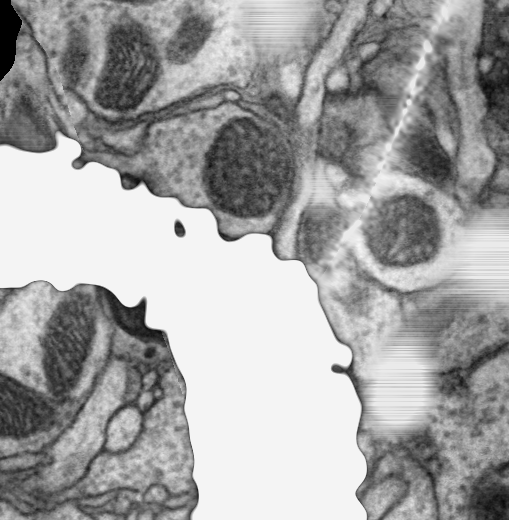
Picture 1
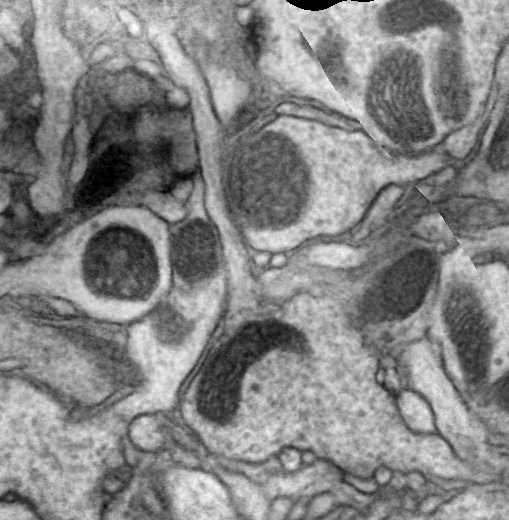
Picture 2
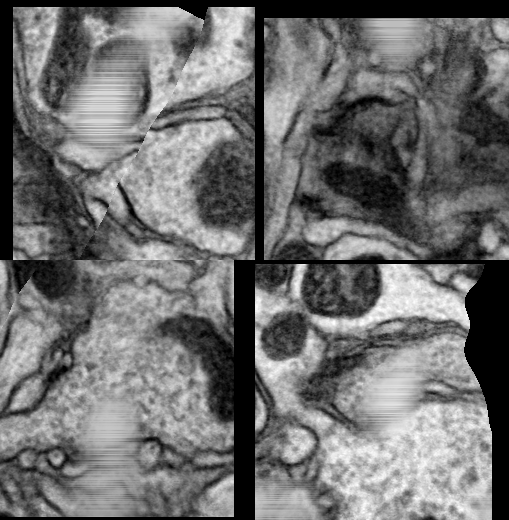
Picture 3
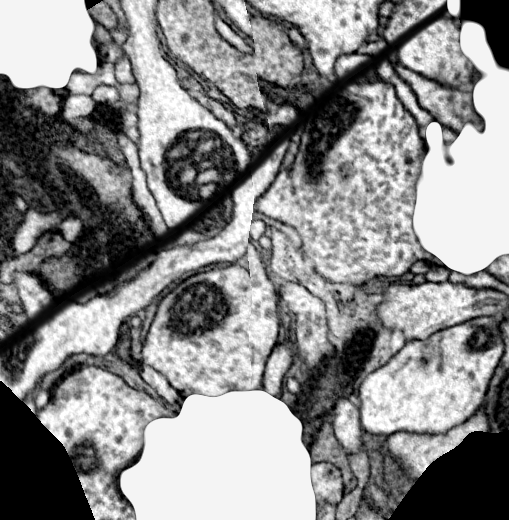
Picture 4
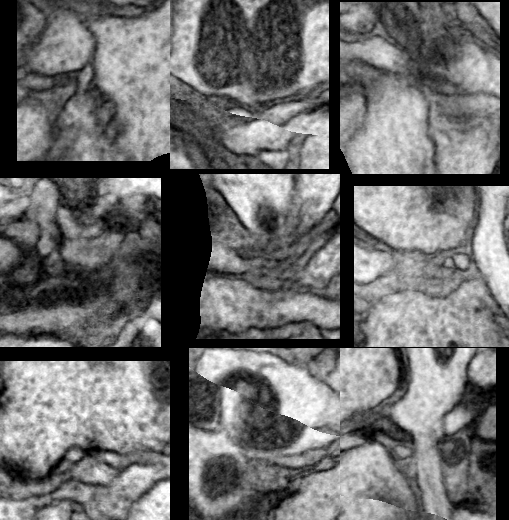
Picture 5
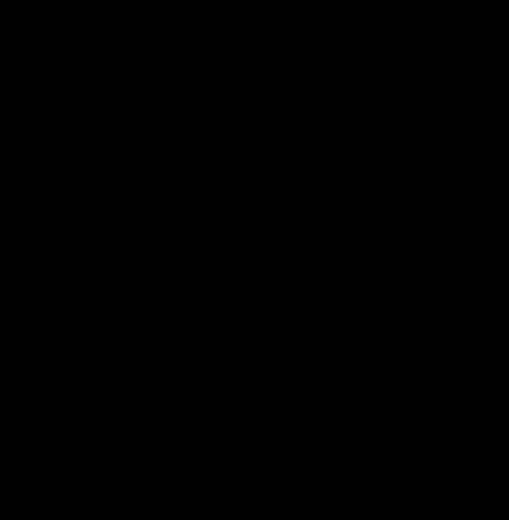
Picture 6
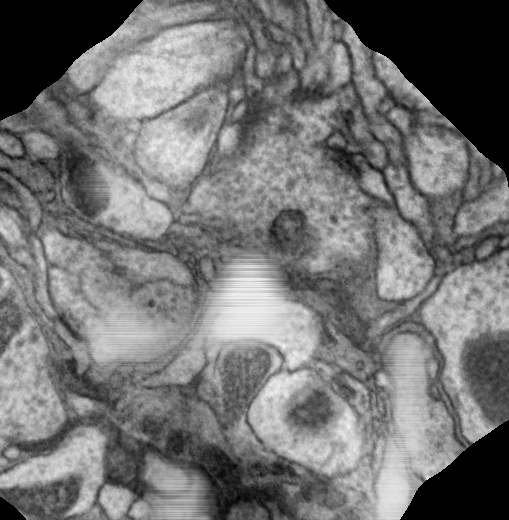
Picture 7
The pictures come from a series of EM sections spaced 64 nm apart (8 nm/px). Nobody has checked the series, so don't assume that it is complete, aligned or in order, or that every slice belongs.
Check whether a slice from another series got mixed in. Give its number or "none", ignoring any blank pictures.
none

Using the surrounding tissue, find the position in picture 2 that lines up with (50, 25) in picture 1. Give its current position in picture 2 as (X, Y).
(476, 56)

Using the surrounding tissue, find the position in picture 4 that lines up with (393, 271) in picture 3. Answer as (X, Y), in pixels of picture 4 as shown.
(160, 132)

